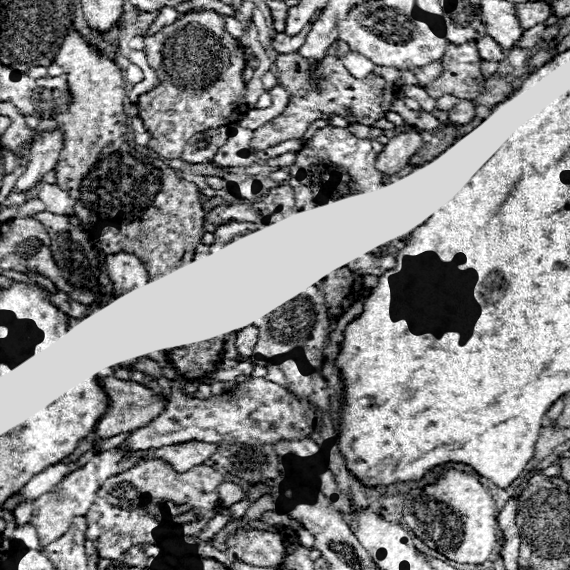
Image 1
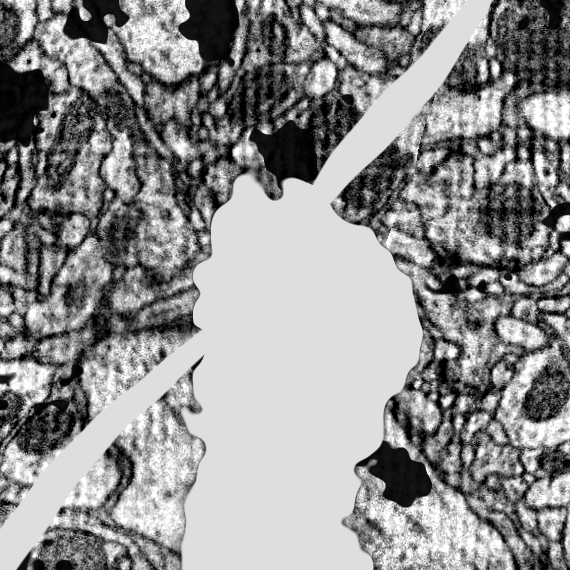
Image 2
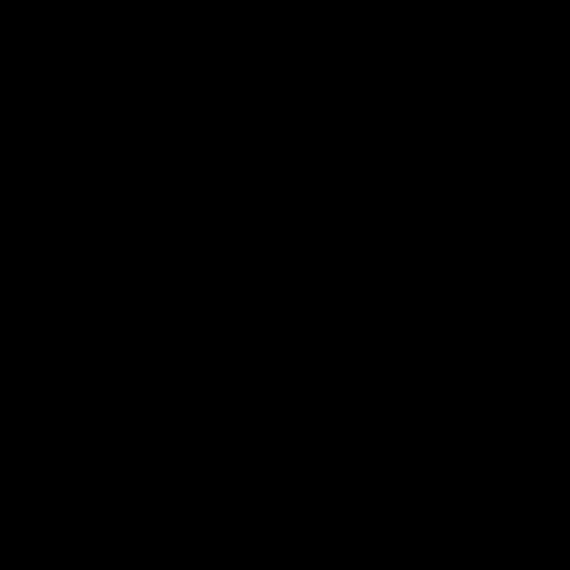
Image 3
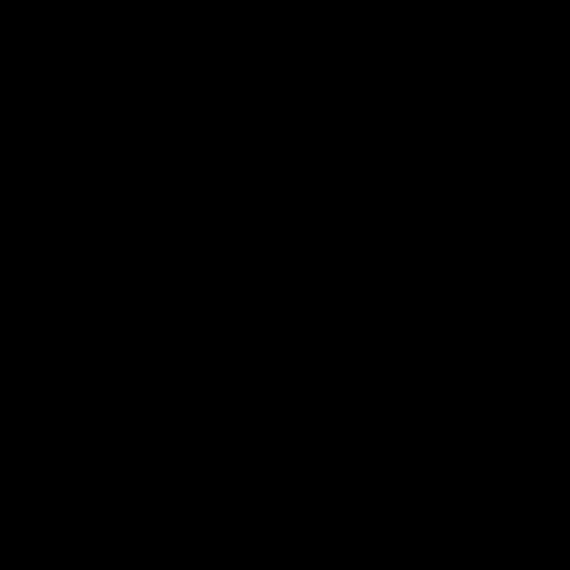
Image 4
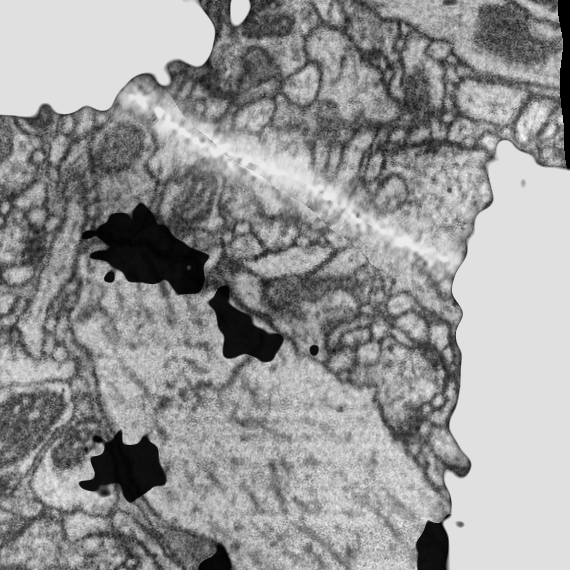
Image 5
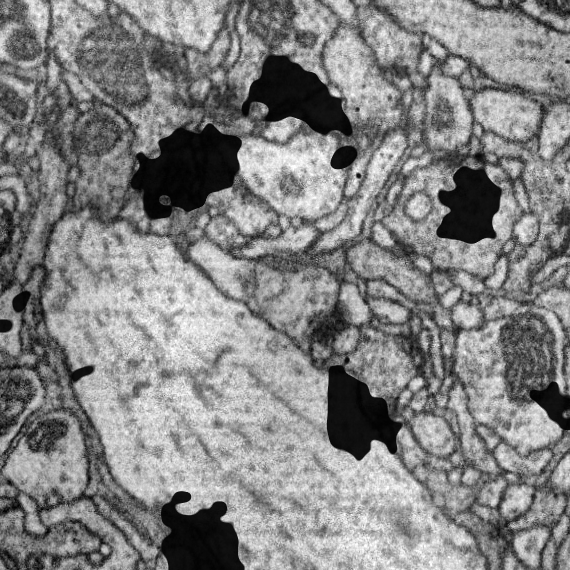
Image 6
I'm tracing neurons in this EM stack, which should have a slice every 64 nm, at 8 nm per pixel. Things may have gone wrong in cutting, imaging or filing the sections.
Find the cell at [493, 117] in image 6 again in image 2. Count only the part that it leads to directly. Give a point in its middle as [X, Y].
[560, 116]

